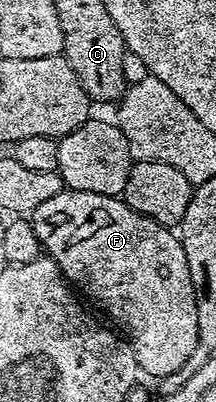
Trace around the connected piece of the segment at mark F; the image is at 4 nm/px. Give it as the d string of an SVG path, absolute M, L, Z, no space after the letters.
M66 187L57 195L53 195L53 199L41 203L41 207L32 211L29 220L31 230L35 232L35 238L39 240L40 250L54 261L56 267L63 272L64 279L74 286L84 298L92 297L116 321L114 324L118 326L127 344L131 346L139 368L144 374L148 373L149 376L153 377L152 379L160 379L177 372L179 367L184 366L185 359L189 359L189 355L193 354L193 349L197 347L198 343L197 299L195 298L194 285L190 279L189 264L186 263L182 243L168 226L158 225L153 219L133 211L119 197L97 195L93 191L77 191Z

